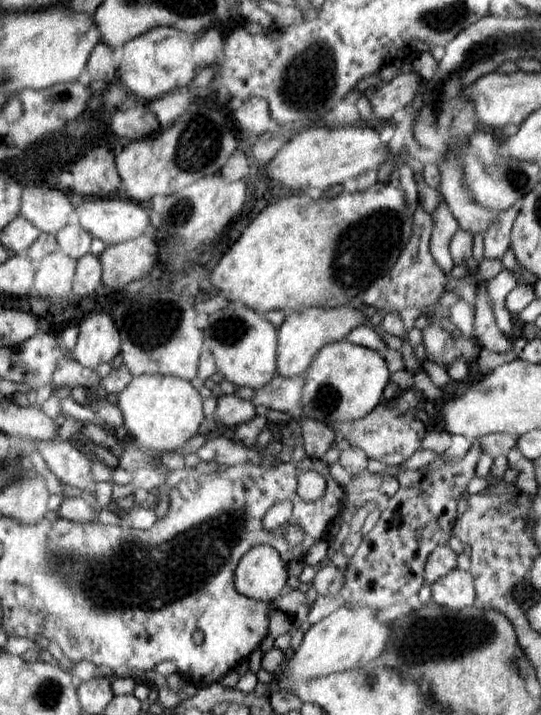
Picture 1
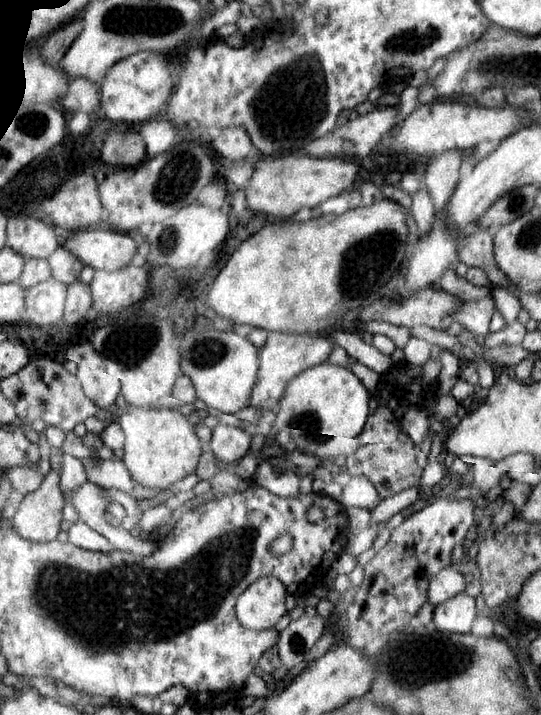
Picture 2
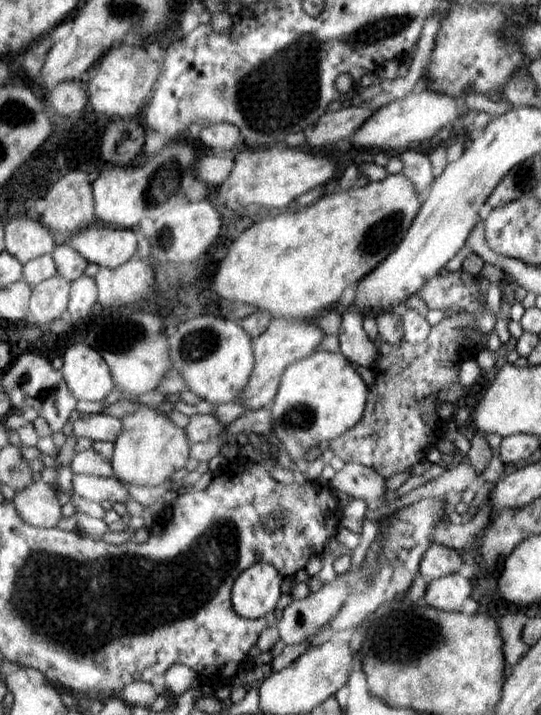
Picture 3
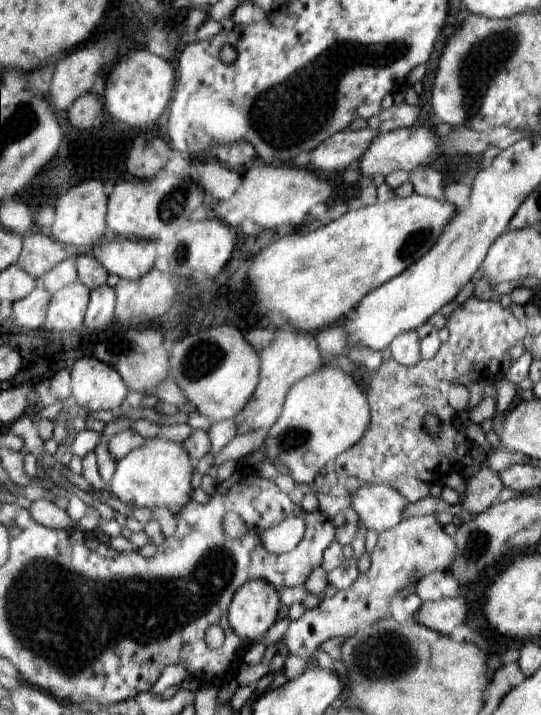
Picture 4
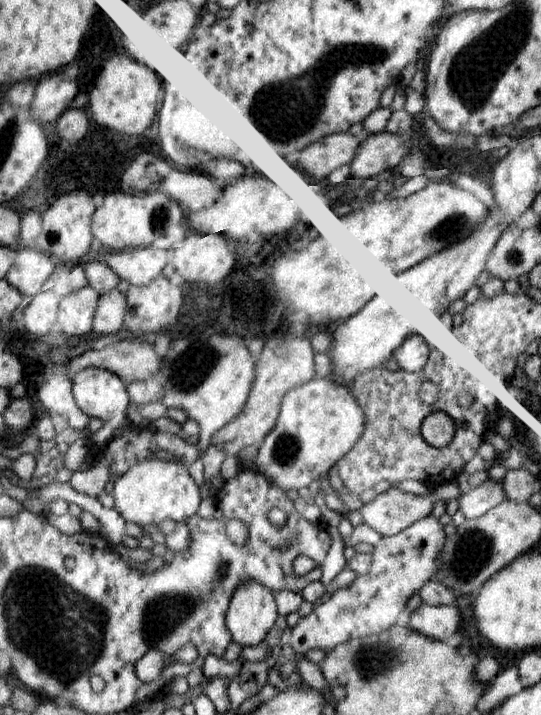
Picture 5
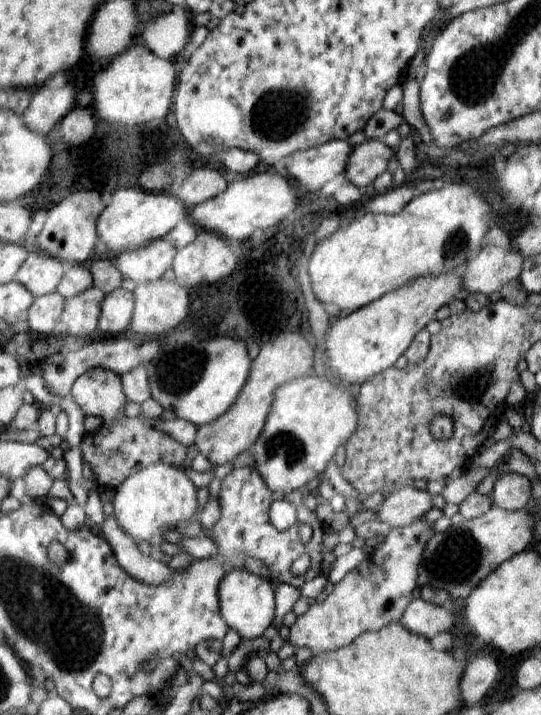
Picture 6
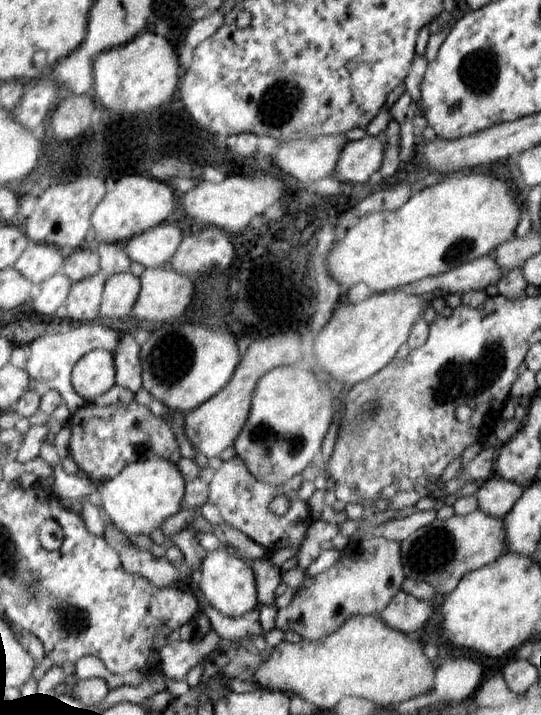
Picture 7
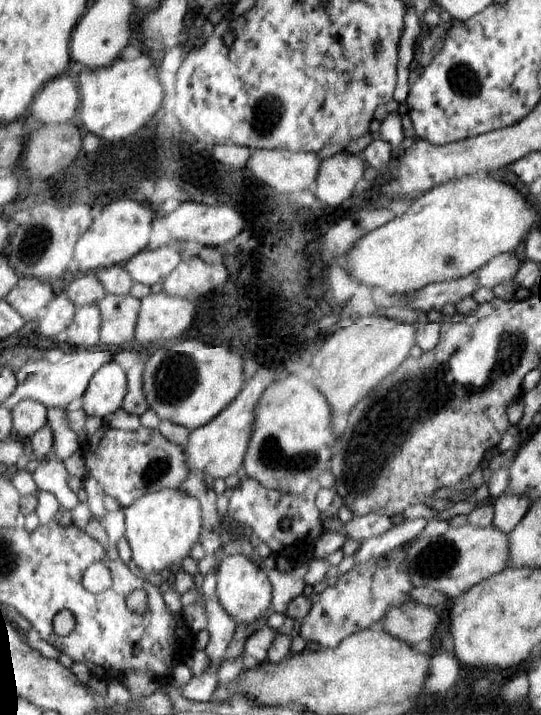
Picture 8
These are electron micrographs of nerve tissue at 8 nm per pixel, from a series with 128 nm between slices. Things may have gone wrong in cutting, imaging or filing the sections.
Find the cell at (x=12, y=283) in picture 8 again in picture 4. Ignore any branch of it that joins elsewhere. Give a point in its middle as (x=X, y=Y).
(x=0, y=249)

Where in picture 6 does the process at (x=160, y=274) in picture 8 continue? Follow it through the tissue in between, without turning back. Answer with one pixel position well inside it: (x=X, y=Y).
(x=145, y=265)

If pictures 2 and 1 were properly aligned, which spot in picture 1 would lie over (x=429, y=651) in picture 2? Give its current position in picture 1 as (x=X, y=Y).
(x=427, y=626)

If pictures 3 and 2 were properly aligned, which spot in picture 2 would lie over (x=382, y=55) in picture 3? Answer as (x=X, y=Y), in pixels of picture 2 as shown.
(x=394, y=72)

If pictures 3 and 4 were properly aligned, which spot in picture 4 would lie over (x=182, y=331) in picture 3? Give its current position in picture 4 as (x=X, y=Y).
(x=191, y=342)

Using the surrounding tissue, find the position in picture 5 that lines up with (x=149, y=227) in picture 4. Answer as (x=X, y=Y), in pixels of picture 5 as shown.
(x=138, y=235)

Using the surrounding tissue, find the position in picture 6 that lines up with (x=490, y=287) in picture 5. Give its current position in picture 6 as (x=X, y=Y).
(x=478, y=296)

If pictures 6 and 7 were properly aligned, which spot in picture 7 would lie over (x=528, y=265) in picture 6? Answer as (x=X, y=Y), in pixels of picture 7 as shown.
(x=528, y=261)

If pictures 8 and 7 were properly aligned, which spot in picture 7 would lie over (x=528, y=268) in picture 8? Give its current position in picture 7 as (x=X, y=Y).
(x=535, y=263)

